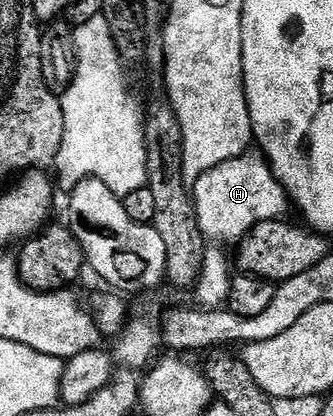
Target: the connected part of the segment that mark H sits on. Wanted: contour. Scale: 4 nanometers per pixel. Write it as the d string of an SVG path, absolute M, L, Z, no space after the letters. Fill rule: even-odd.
M243 154L200 174L192 184L198 229L207 241L233 245L260 222L285 217L288 197L261 154Z

